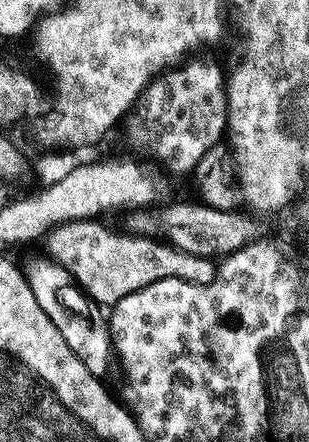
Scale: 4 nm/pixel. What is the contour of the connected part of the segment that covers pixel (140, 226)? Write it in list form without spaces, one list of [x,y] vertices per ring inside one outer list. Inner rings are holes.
[[[175,201],[172,205],[161,206],[160,209],[132,208],[122,214],[122,228],[131,235],[162,239],[174,249],[180,249],[189,255],[201,255],[212,259],[228,257],[248,241],[256,240],[255,225],[246,212],[239,213],[240,211],[235,209],[215,210],[211,206],[192,201]]]

